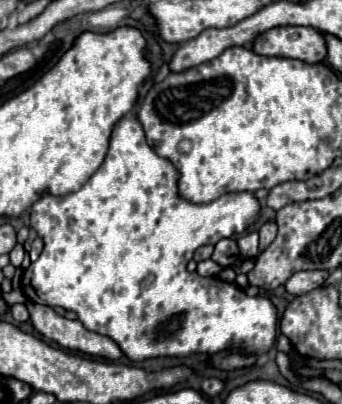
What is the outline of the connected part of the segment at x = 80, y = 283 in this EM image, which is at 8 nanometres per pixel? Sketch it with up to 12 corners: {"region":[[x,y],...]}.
{"region":[[121,118],[77,192],[39,198],[35,304],[133,362],[261,356],[277,308],[189,272],[251,192],[177,196]]}

